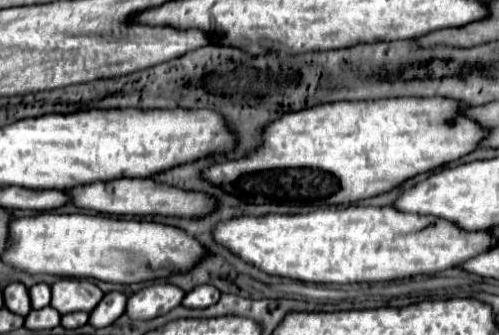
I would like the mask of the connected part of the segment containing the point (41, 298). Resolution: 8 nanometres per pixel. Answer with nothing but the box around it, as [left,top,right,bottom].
[30,284,50,308]

